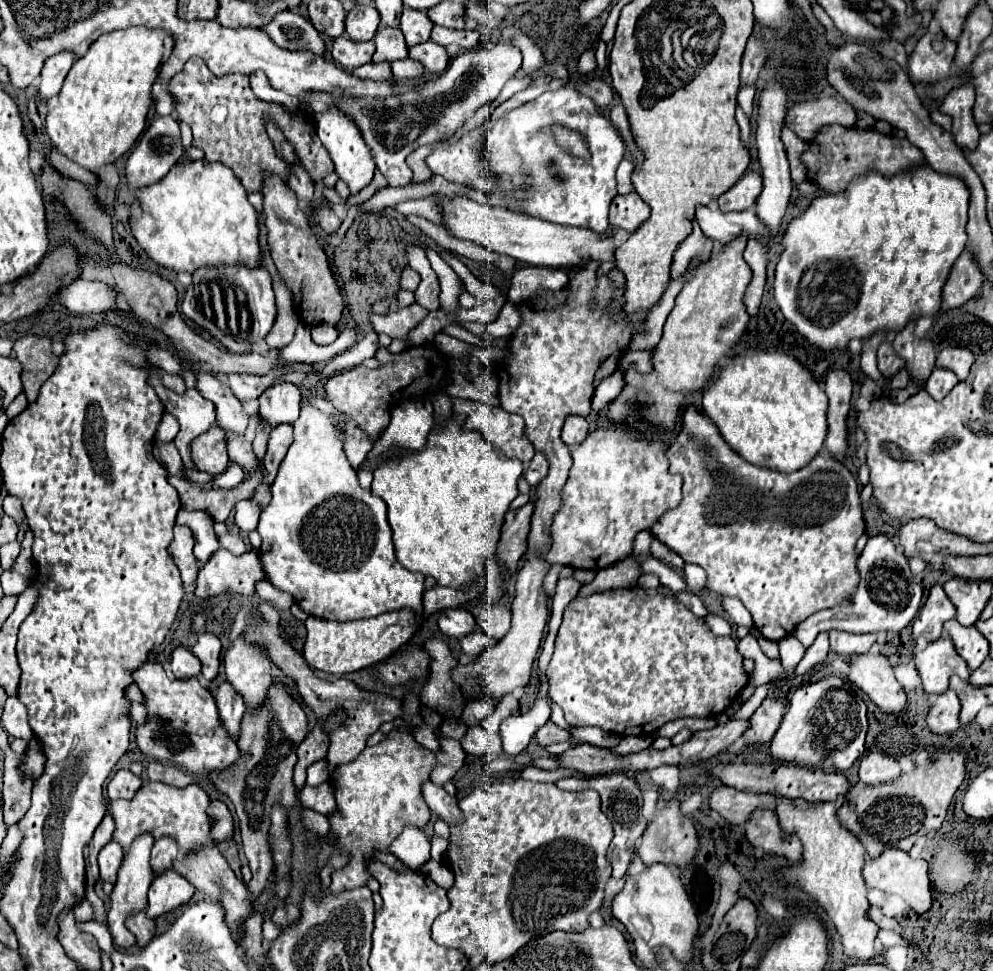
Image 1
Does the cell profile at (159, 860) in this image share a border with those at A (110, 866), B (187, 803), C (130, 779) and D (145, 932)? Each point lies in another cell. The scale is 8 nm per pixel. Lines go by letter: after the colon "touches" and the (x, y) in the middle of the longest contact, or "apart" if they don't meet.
A: apart
B: touches (174, 839)
C: apart
D: apart

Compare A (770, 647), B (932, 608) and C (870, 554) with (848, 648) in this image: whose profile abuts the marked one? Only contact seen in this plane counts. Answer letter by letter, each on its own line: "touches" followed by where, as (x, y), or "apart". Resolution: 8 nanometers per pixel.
A: apart
B: apart
C: touches (852, 632)

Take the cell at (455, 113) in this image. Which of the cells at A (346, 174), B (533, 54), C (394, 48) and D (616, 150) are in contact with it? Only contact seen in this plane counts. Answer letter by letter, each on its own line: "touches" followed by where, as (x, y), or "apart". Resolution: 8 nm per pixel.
A: touches (357, 126)
B: touches (521, 53)
C: apart
D: touches (439, 141)

